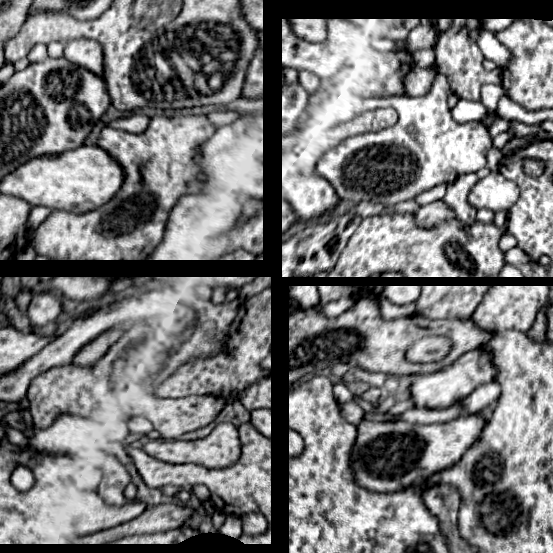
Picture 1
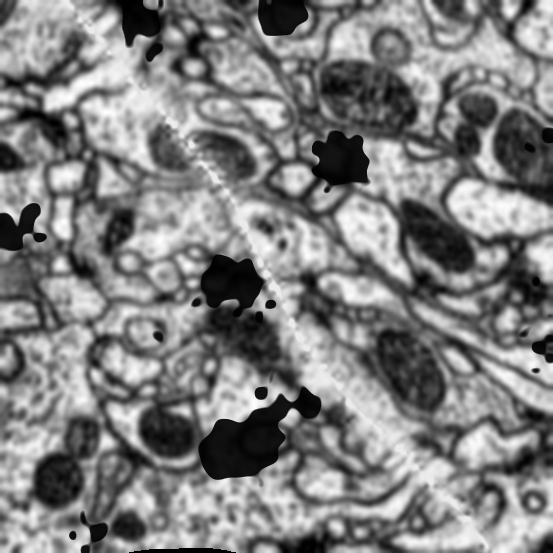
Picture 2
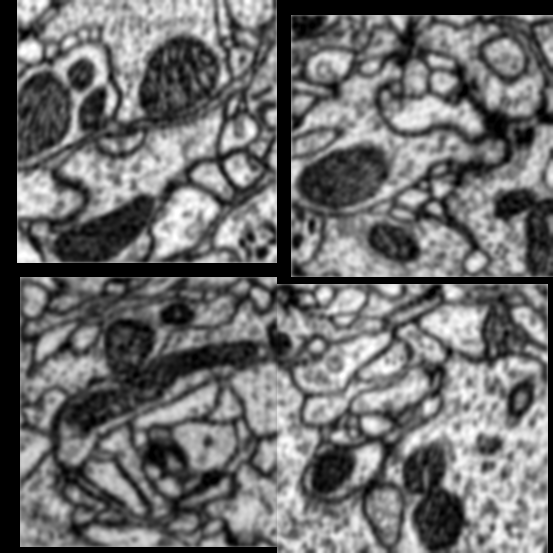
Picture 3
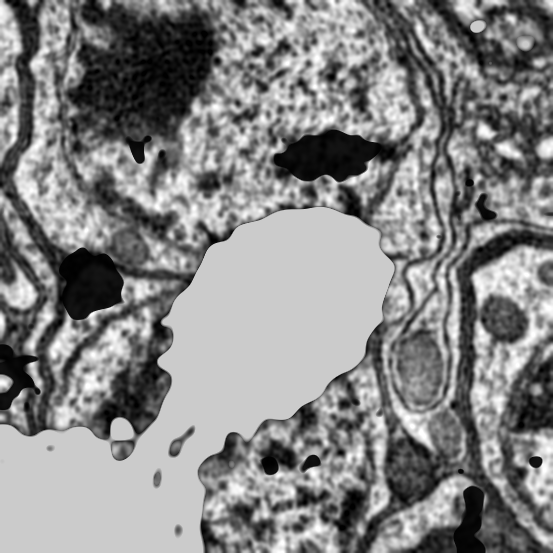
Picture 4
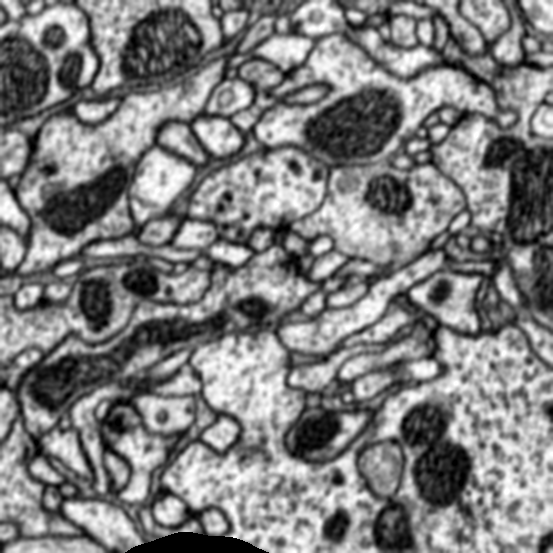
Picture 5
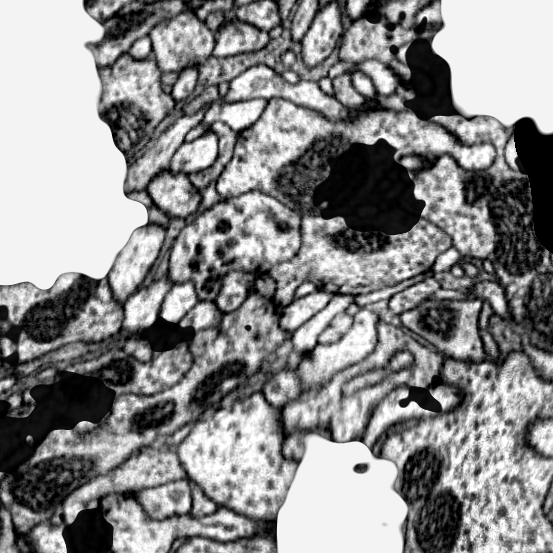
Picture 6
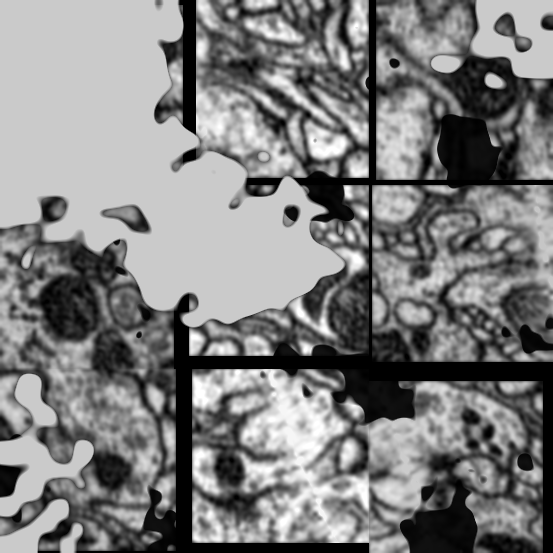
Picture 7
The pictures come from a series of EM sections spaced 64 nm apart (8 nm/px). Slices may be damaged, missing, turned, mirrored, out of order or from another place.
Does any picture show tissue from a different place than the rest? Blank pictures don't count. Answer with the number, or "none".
4

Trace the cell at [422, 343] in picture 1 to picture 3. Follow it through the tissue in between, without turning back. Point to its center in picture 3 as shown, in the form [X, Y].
[391, 362]

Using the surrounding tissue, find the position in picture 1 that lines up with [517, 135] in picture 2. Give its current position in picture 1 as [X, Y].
[25, 104]

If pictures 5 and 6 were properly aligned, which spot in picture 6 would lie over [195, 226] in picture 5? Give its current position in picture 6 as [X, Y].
[171, 298]

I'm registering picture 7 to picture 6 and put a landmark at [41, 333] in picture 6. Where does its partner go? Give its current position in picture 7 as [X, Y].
[115, 482]

